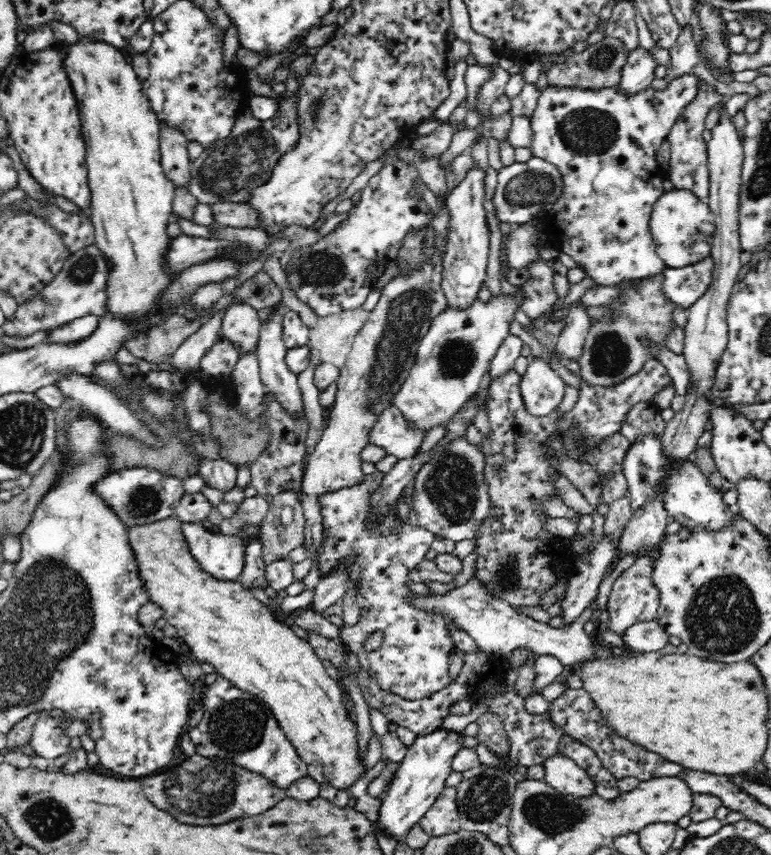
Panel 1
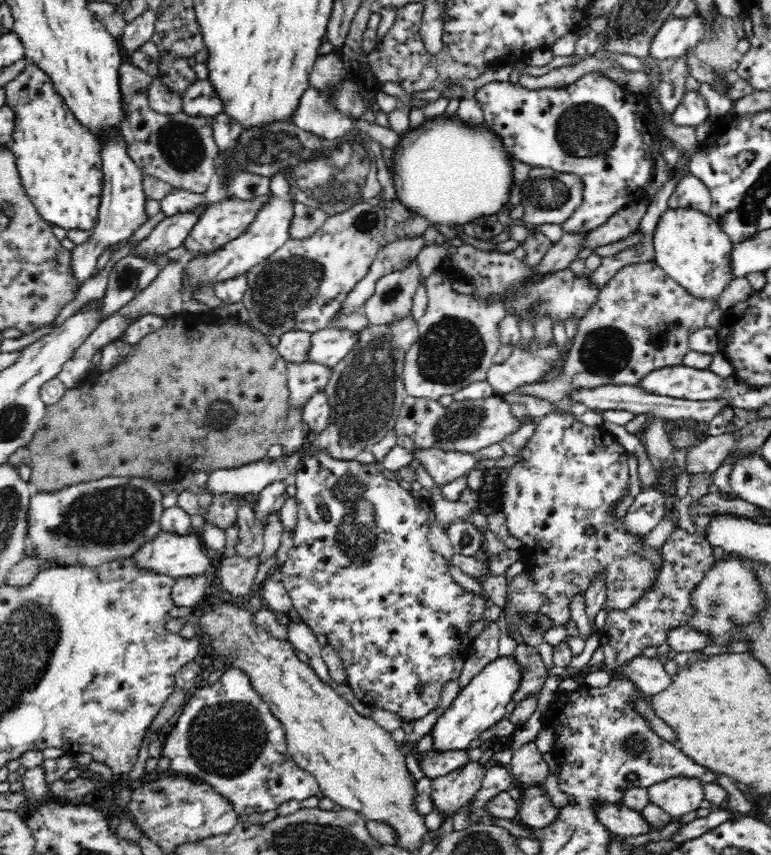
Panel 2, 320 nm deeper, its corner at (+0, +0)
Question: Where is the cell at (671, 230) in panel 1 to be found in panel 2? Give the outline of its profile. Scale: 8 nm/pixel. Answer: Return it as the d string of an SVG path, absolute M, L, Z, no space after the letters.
M668 207L660 216L658 226L654 230L653 257L668 276L686 287L697 298L718 300L722 290L730 283L728 262L732 244L733 242L723 233L721 226L710 217L709 213L692 209L692 207Z

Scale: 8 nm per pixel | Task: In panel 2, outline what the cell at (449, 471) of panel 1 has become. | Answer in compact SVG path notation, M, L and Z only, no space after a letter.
M454 520L445 530L456 553L464 556L483 556L484 544L481 529L462 520Z

